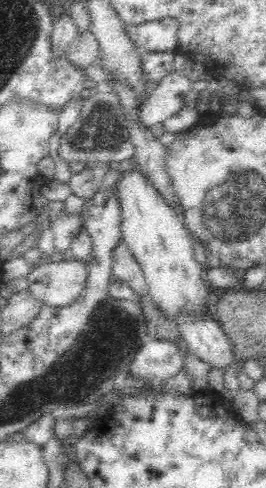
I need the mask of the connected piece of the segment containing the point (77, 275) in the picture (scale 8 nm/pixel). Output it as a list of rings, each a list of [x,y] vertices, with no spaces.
[[[64,257],[63,261],[50,261],[44,263],[27,275],[27,290],[47,306],[64,307],[70,305],[82,293],[88,280],[88,267],[86,263],[74,258]]]

